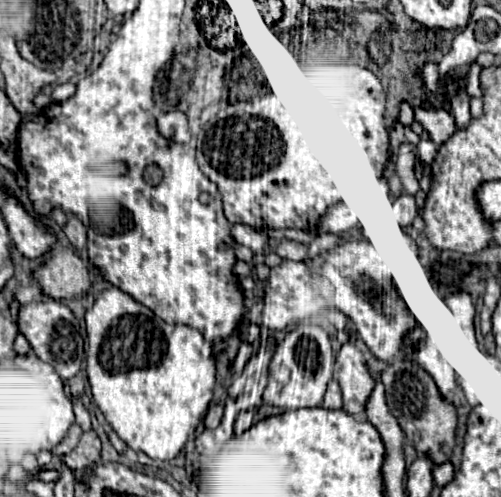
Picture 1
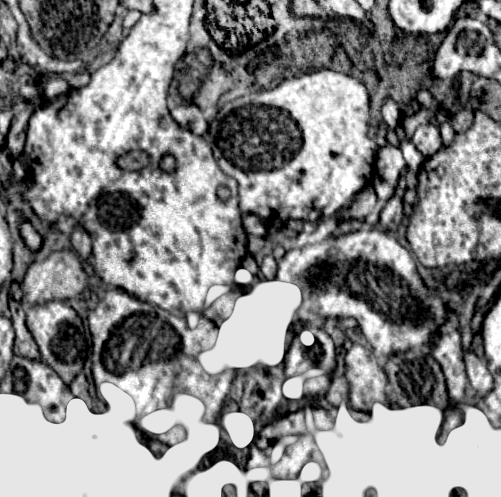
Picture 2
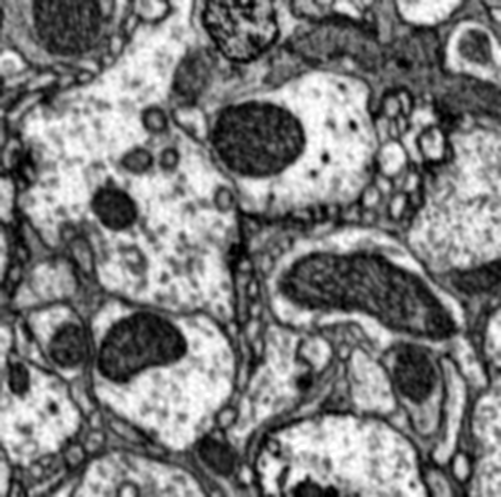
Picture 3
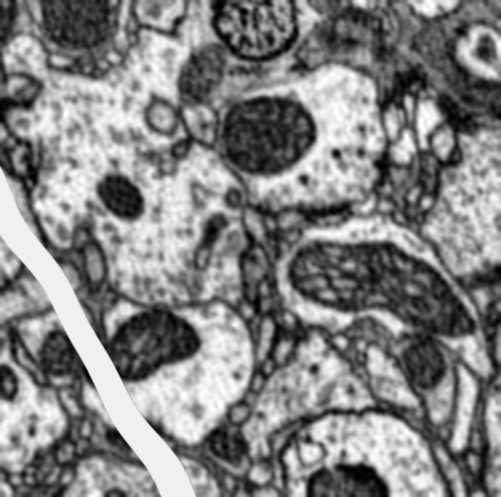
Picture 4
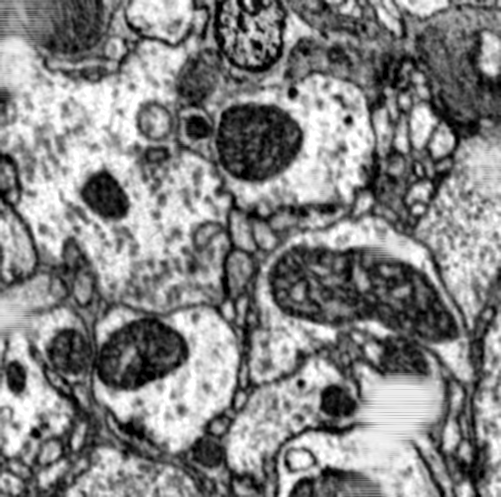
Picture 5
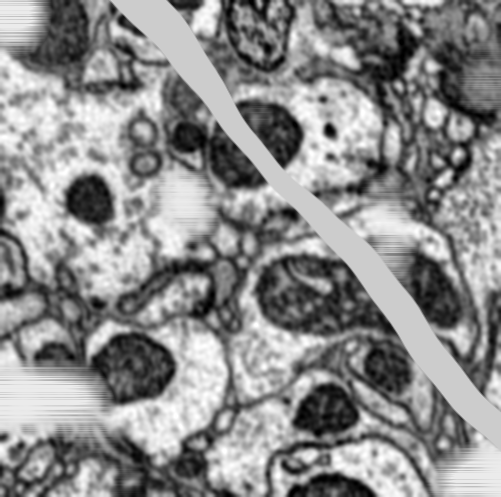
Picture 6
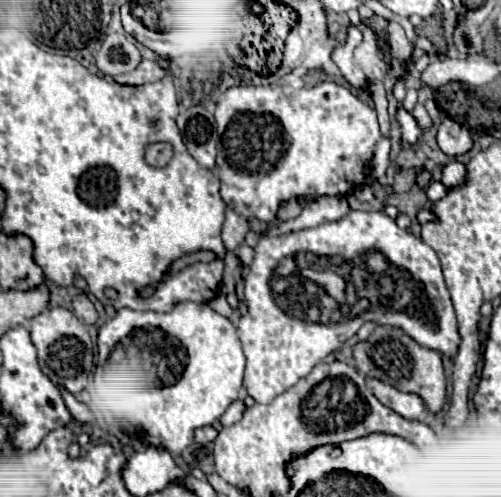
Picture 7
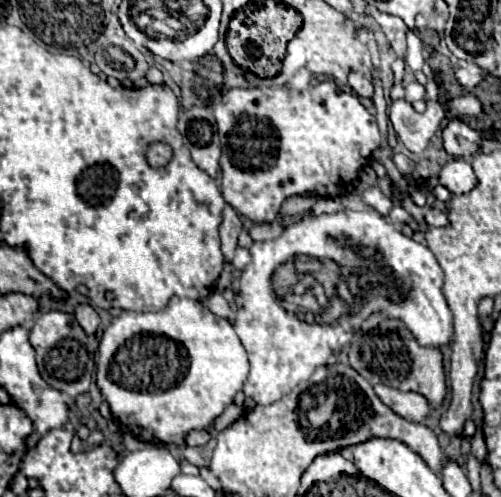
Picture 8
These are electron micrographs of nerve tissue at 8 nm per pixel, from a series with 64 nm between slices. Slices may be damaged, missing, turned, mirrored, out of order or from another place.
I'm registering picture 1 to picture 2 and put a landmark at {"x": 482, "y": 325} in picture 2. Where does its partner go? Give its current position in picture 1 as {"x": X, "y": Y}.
{"x": 495, "y": 317}

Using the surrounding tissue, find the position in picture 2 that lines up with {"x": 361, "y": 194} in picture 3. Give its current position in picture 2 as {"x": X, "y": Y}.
{"x": 361, "y": 194}

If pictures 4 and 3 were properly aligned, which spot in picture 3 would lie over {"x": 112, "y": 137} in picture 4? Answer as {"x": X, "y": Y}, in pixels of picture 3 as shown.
{"x": 102, "y": 142}

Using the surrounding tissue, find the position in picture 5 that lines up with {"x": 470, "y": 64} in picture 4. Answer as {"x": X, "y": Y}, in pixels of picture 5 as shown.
{"x": 467, "y": 66}

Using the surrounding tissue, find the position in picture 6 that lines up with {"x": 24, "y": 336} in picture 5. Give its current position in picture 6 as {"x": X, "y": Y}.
{"x": 12, "y": 347}

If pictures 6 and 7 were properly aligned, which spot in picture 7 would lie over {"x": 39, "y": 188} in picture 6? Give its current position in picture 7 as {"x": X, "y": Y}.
{"x": 50, "y": 178}

